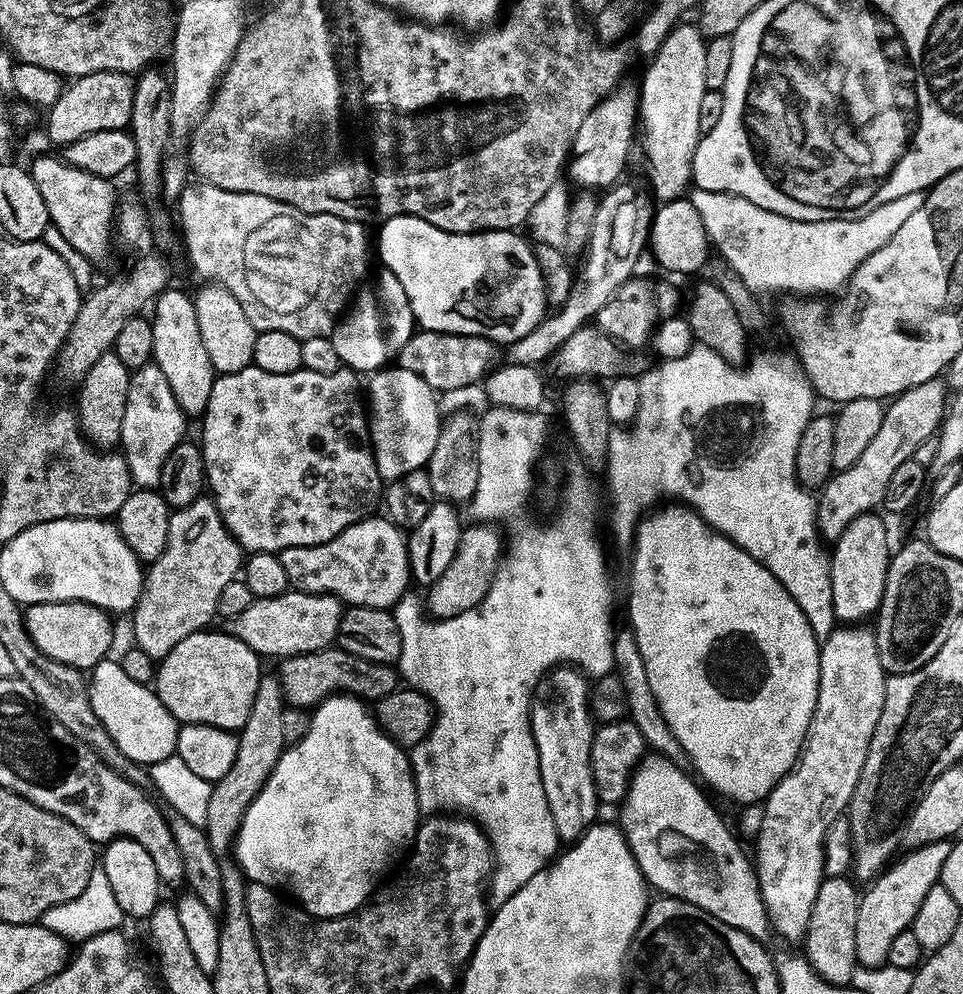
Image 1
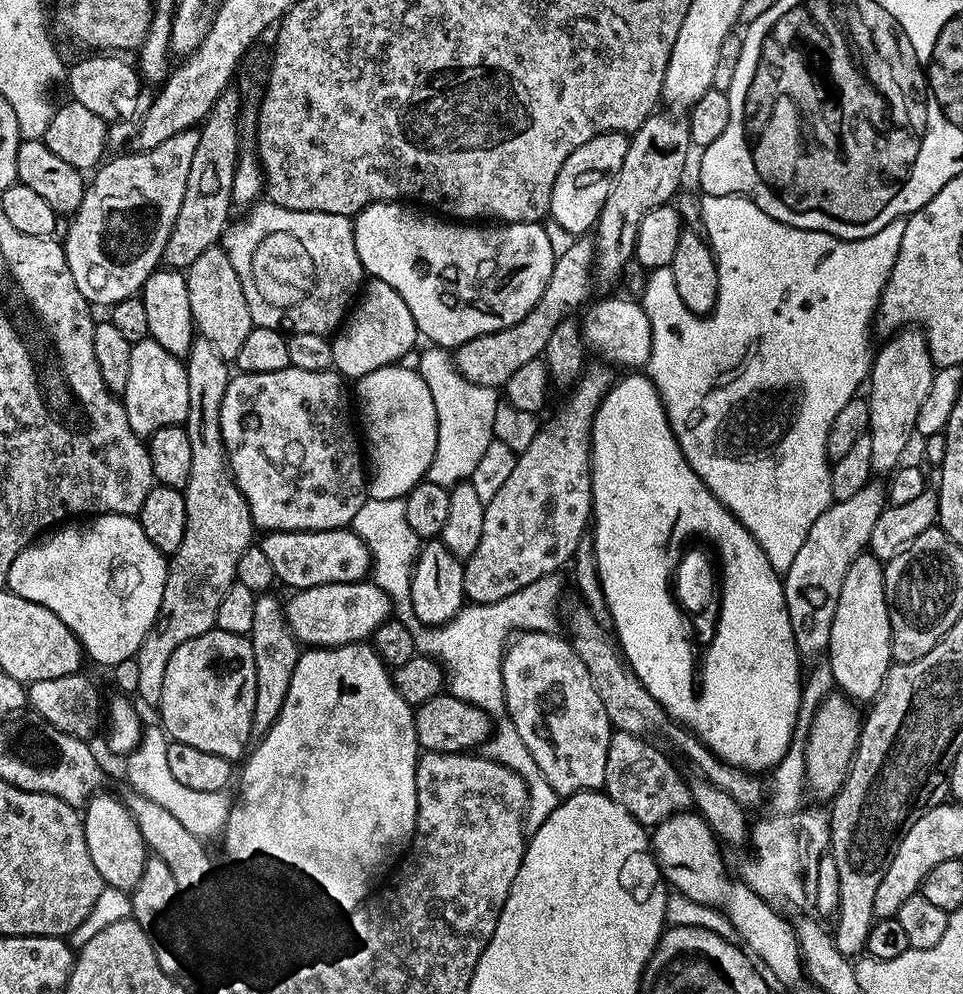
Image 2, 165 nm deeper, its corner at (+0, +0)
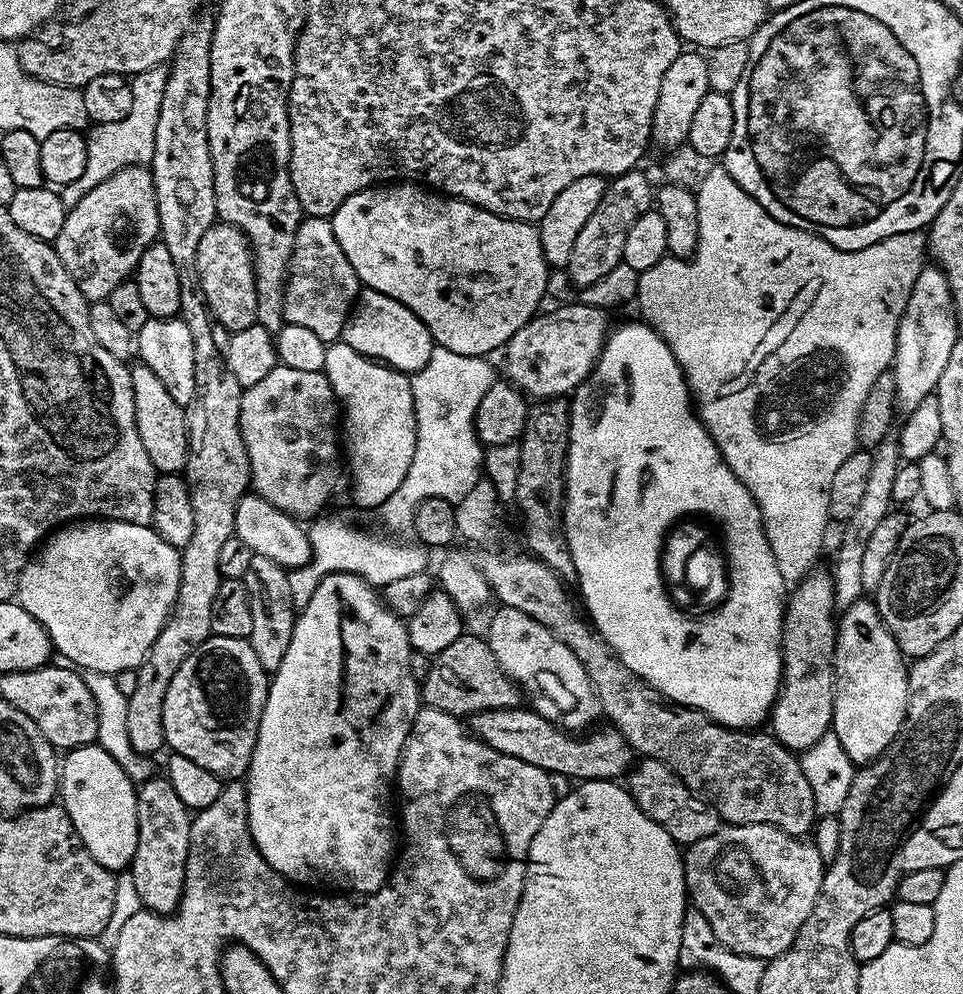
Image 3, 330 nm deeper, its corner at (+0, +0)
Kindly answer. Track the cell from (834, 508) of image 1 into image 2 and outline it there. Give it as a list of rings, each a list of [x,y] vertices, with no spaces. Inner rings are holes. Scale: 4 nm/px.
[[[870,482],[845,500],[838,500],[818,514],[818,522],[810,526],[810,534],[806,534],[806,542],[798,550],[798,555],[790,565],[790,570],[783,573],[784,597],[786,610],[790,614],[790,630],[794,630],[794,646],[800,655],[801,665],[811,666],[821,663],[828,651],[830,642],[830,626],[834,622],[834,610],[838,610],[838,594],[842,594],[842,582],[846,578],[846,570],[850,570],[850,562],[858,558],[868,548],[870,534],[874,534],[874,522],[878,522],[878,514],[886,507],[886,488],[883,483]]]

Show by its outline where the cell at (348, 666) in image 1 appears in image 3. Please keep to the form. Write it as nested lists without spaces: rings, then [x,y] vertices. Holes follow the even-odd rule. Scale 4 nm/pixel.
[[[483,635],[459,636],[446,650],[432,657],[430,670],[419,681],[421,701],[434,710],[442,710],[451,716],[470,718],[482,710],[499,708],[519,708],[522,704],[522,693],[519,687],[502,670],[494,650],[490,650]]]

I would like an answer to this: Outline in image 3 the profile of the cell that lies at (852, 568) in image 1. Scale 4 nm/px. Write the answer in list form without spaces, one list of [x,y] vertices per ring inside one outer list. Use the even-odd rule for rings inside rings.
[[[861,598],[843,611],[836,630],[836,686],[832,690],[832,727],[842,750],[852,759],[853,765],[867,766],[883,754],[894,742],[908,705],[908,670],[906,657],[898,642],[882,622],[875,603]]]

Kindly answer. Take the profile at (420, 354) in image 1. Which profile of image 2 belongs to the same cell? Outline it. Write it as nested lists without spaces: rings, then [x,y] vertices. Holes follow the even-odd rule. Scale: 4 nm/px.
[[[588,234],[575,237],[570,246],[570,250],[566,250],[566,254],[562,254],[556,258],[550,282],[546,286],[542,298],[538,298],[538,302],[530,310],[530,314],[526,314],[526,318],[522,318],[522,322],[514,322],[514,326],[506,326],[506,330],[498,330],[490,334],[475,336],[474,338],[470,338],[470,342],[461,344],[454,352],[456,369],[458,369],[467,380],[474,382],[478,386],[486,386],[487,388],[497,390],[503,389],[505,382],[510,379],[525,362],[538,360],[543,357],[544,351],[546,350],[546,341],[549,340],[550,333],[554,331],[554,326],[558,326],[558,322],[562,322],[568,316],[573,315],[573,313],[577,311],[575,308],[581,307],[580,309],[583,309],[585,305],[589,303],[588,295],[591,294],[592,288],[594,289],[595,263],[595,239]]]

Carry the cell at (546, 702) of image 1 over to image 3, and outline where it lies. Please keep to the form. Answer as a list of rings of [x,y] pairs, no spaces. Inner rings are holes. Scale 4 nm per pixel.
[[[503,606],[497,609],[486,631],[488,645],[490,650],[494,650],[494,658],[498,658],[505,674],[527,699],[528,696],[532,699],[532,711],[569,734],[580,734],[591,729],[601,715],[600,703],[582,662],[574,658],[574,650],[570,650],[566,642],[554,638],[554,634],[550,634],[542,622],[530,618],[530,614]]]

